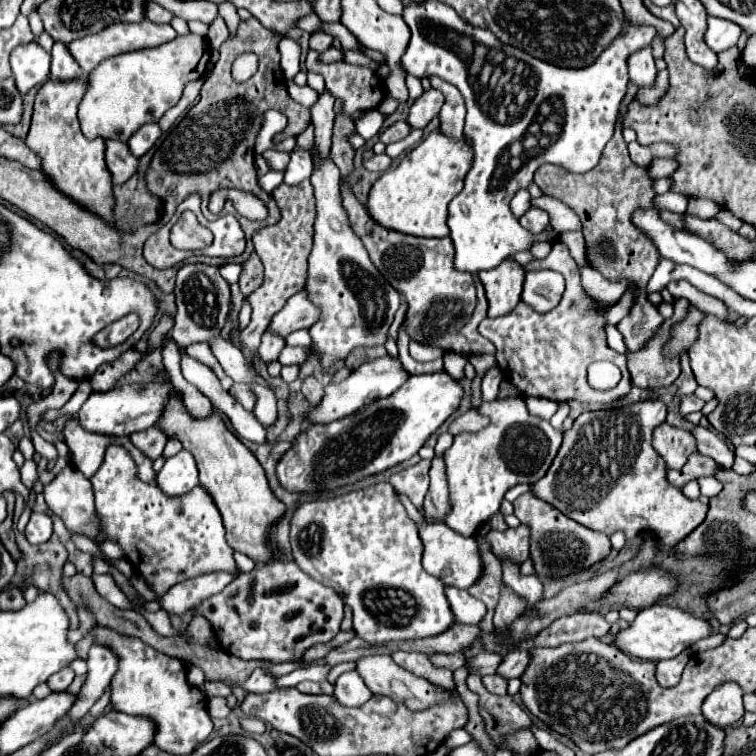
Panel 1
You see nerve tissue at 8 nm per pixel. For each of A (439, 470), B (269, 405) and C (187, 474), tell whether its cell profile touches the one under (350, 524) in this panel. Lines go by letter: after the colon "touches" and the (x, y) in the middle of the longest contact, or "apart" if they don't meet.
A: apart
B: apart
C: apart

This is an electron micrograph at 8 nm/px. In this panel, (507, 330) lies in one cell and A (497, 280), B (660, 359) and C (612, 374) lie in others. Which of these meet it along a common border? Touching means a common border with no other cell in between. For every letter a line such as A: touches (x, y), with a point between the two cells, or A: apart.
A: touches (502, 314)
B: touches (628, 368)
C: touches (608, 388)

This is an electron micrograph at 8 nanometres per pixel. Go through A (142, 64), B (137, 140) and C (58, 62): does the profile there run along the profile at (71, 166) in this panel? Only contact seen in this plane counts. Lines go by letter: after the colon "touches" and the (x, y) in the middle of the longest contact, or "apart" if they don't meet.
A: touches (78, 116)
B: apart
C: touches (67, 81)

